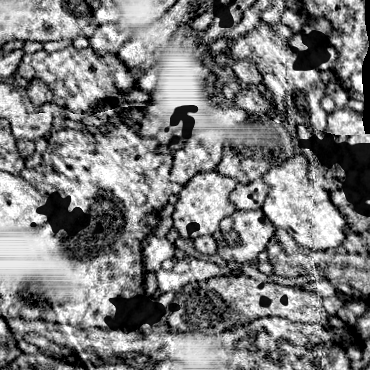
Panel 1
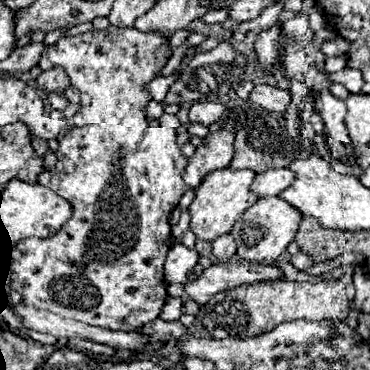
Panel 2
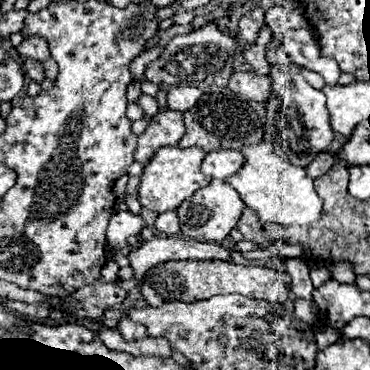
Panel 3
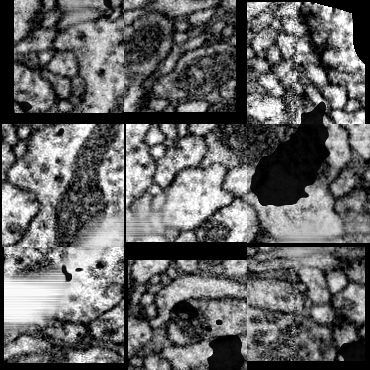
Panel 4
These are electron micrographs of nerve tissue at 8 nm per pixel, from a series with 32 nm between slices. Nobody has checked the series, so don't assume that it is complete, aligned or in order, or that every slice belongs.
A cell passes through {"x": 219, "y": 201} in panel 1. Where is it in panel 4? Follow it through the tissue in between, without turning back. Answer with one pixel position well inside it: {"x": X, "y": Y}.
{"x": 196, "y": 193}

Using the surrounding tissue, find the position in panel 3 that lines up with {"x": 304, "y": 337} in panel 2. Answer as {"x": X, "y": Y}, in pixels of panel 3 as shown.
{"x": 241, "y": 311}

